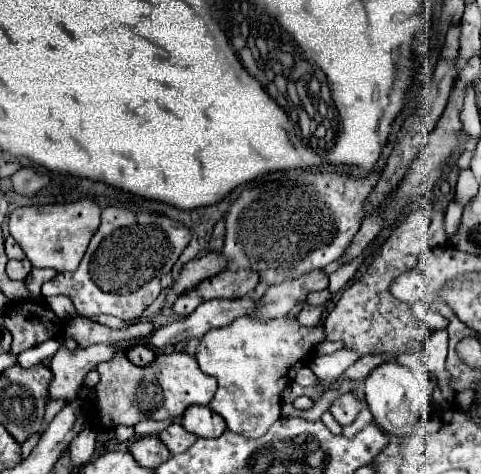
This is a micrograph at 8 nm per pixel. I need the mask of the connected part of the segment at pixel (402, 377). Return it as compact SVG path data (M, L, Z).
M396 360L382 362L364 378L364 394L374 416L374 422L392 436L408 436L414 430L416 422L430 410L432 402L432 392L424 392L416 384L412 372Z

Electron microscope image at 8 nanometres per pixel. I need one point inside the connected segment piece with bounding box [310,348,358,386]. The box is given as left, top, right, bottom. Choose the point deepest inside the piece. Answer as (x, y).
(327, 368)

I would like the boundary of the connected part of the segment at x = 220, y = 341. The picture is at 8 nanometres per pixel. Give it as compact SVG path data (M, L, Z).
M242 316L242 318L236 318L234 322L230 322L228 326L222 326L218 330L210 330L200 340L200 346L196 352L198 366L204 374L214 376L218 382L218 390L216 390L210 406L214 412L218 412L226 420L228 430L238 432L246 438L258 438L258 436L266 434L266 430L280 418L280 392L290 382L290 380L282 380L282 378L290 376L292 374L290 370L306 364L314 346L318 346L324 340L322 332L324 332L322 326L304 328L294 318L292 320L290 318L276 318L276 320L270 320L268 324L262 324L250 316Z

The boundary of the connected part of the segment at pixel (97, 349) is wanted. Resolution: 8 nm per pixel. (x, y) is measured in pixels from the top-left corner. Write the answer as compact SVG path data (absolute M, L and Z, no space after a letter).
M106 344L88 346L82 350L76 348L74 352L60 348L50 364L54 380L50 382L46 404L54 400L62 400L66 404L78 400L84 376L90 370L94 370L100 362L110 360L112 356L114 356L114 346L106 346Z

